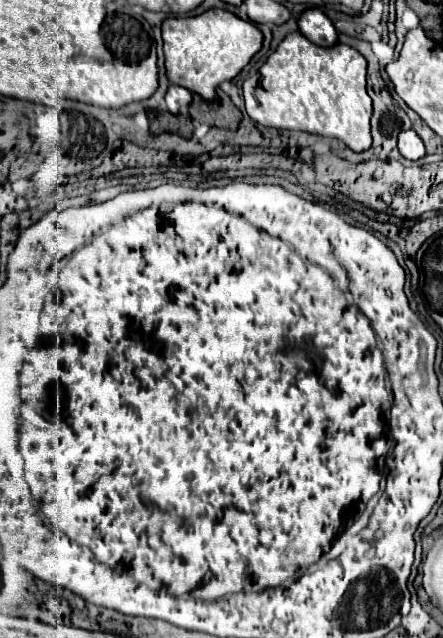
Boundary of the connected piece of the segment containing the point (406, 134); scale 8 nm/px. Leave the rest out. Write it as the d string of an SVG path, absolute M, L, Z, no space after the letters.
M413 129L399 133L399 153L405 159L421 159L425 155L425 145Z

